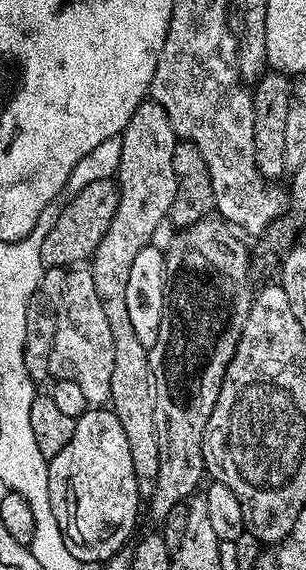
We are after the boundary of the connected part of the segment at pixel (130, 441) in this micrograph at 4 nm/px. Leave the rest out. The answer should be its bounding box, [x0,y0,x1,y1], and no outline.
[91,99,178,498]

